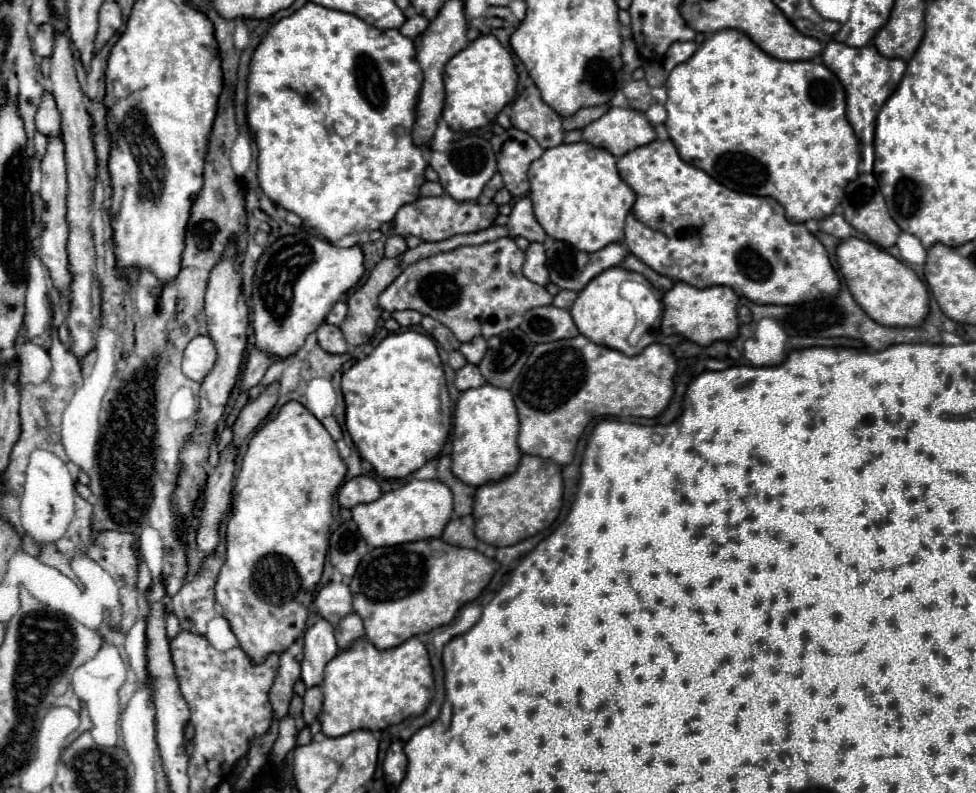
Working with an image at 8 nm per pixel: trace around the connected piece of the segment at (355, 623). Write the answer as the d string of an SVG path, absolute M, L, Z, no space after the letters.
M350 614L342 618L342 622L336 626L336 642L340 650L346 650L350 644L354 644L362 636L364 636L364 626L358 614Z

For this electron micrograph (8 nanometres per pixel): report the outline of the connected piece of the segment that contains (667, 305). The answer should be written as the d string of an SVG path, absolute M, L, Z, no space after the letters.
M676 282L664 298L664 316L662 316L662 334L680 334L700 346L708 346L718 340L734 340L738 336L738 296L728 286L710 286L710 288L694 288L684 282Z

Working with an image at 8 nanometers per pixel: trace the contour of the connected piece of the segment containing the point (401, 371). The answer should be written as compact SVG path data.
M414 330L386 336L370 356L352 364L352 368L342 374L342 394L346 402L346 430L350 432L360 456L370 462L376 474L384 480L408 478L428 460L436 458L446 444L448 430L440 420L440 404L442 398L448 396L448 390L442 362L430 336Z

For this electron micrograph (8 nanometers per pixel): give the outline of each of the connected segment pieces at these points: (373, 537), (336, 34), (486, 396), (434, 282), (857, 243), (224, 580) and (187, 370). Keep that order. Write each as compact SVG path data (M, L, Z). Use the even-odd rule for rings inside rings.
M410 480L402 488L382 494L374 502L356 506L352 514L352 520L358 524L358 530L370 548L440 538L444 524L452 520L452 492L440 480Z
M306 2L298 12L288 18L282 18L278 24L270 28L270 32L262 38L264 44L258 44L250 62L247 81L246 113L247 124L256 134L258 144L258 182L262 192L276 204L284 206L286 210L298 214L306 226L318 230L326 240L340 240L346 234L360 234L378 230L384 222L392 222L396 212L414 200L418 200L418 190L424 184L424 170L426 170L426 156L424 148L414 146L412 142L412 124L416 116L416 102L418 90L422 86L422 70L416 60L414 42L402 36L398 30L380 32L366 22L362 22L354 14L330 10L318 6L314 2Z
M484 384L462 392L454 412L454 434L452 434L452 472L468 486L482 486L492 480L510 476L522 452L518 450L518 414L510 390Z
M508 236L500 238L496 242L480 244L480 246L460 246L452 252L430 256L426 260L420 260L420 262L408 266L380 294L380 306L388 312L410 308L410 310L418 310L420 314L428 314L434 320L440 320L444 326L448 326L460 342L470 342L476 336L488 340L492 336L498 336L500 332L518 328L518 324L528 308L552 304L552 296L546 292L546 288L530 282L522 274L522 264L524 264L524 252Z
M848 238L836 246L836 262L850 294L874 322L882 326L920 326L924 322L928 314L928 288L914 270L892 254L868 240Z
M288 402L282 406L276 418L266 422L250 440L246 456L242 458L240 474L236 478L234 494L232 494L232 512L226 524L226 562L220 570L220 576L216 580L216 602L222 606L222 616L230 622L232 632L236 634L240 648L248 654L252 664L262 664L270 654L282 654L288 650L306 630L306 620L308 620L308 606L314 598L314 586L322 578L322 566L326 560L328 552L328 538L330 538L330 524L332 524L332 498L338 492L338 486L346 478L346 464L338 454L336 442L328 434L328 430L320 424L316 416L312 416L300 402Z
M196 336L184 350L182 372L196 382L202 382L204 376L212 370L216 362L216 348L210 336Z

